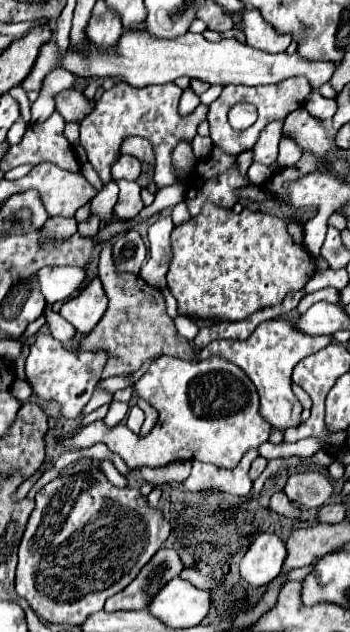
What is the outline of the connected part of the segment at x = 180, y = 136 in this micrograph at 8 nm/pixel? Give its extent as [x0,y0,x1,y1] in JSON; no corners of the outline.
[81,83,207,189]

